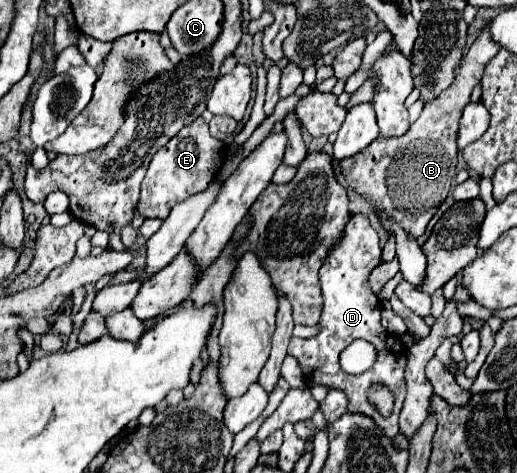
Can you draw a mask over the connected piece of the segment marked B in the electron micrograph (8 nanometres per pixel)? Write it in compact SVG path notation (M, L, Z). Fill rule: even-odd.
M485 27L479 39L463 55L463 61L459 61L459 69L455 69L455 81L451 87L439 93L439 97L435 97L429 105L425 105L419 119L411 123L405 135L377 137L365 151L340 162L347 183L359 193L377 197L377 203L383 205L387 215L403 225L403 229L407 229L415 239L425 233L427 223L449 195L457 169L459 149L455 149L455 141L461 111L469 103L471 89L481 81L481 73L487 61L495 57L499 49L501 47L491 41Z

